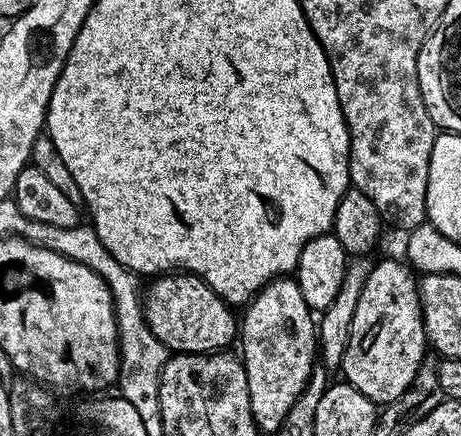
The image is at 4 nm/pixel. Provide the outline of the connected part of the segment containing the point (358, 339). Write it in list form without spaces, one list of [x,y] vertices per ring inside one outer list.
[[[382,260],[371,267],[368,282],[364,282],[364,290],[360,290],[348,350],[344,350],[344,362],[340,369],[341,375],[346,375],[343,376],[345,383],[360,390],[360,394],[367,396],[375,406],[385,406],[400,398],[413,382],[423,361],[416,358],[418,354],[396,352],[396,346],[406,344],[406,338],[410,338],[410,332],[418,328],[418,319],[421,318],[416,316],[416,310],[412,310],[414,300],[400,294],[418,290],[419,277],[409,264],[398,260]]]

